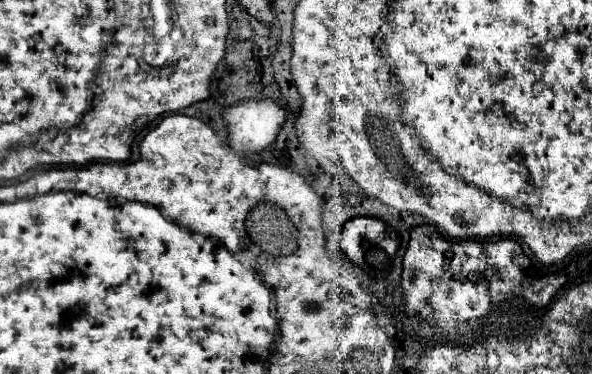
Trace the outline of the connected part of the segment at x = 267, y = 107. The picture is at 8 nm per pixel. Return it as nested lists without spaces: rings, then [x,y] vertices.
[[[260,98],[260,100],[244,100],[224,108],[222,118],[228,130],[228,144],[230,148],[234,148],[234,152],[262,152],[274,144],[286,120],[286,110],[272,98]]]

